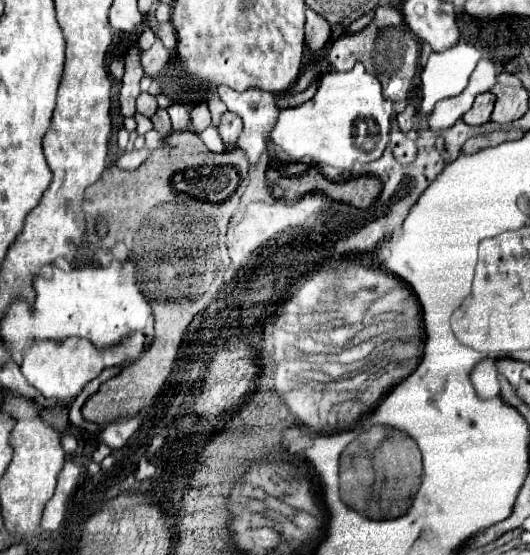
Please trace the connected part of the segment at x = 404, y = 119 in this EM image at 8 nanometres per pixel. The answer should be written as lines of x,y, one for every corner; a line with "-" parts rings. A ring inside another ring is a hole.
408,105
398,117
396,117
396,121
398,121
398,127
400,127
400,131
402,133
408,133
410,129
412,129
412,119
414,119
414,105

